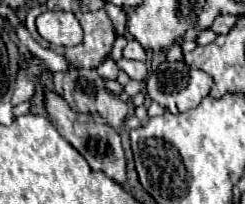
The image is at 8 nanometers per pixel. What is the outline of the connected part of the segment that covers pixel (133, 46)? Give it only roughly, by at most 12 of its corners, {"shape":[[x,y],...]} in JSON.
{"shape":[[130,33],[124,47],[126,59],[146,61],[146,51],[142,49]]}

